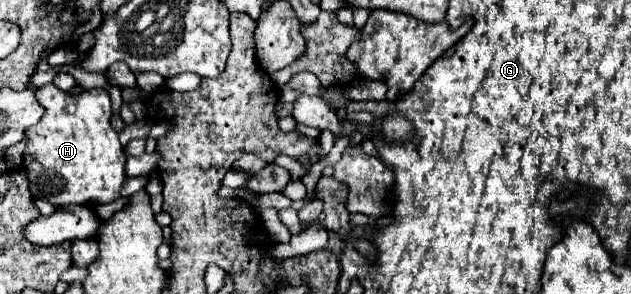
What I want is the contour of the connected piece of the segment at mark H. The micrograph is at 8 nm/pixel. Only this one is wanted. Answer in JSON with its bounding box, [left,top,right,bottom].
[24,83,128,207]

